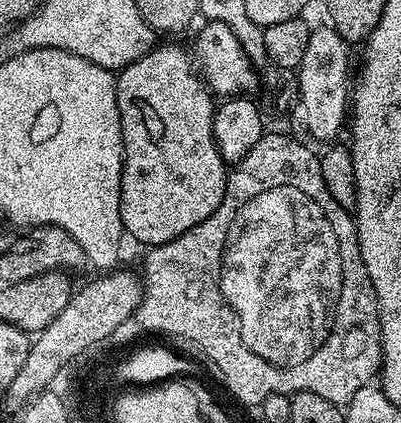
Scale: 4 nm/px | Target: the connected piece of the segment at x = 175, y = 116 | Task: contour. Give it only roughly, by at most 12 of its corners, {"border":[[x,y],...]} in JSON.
{"border":[[191,51],[116,78],[122,229],[143,247],[220,208],[228,164]]}

